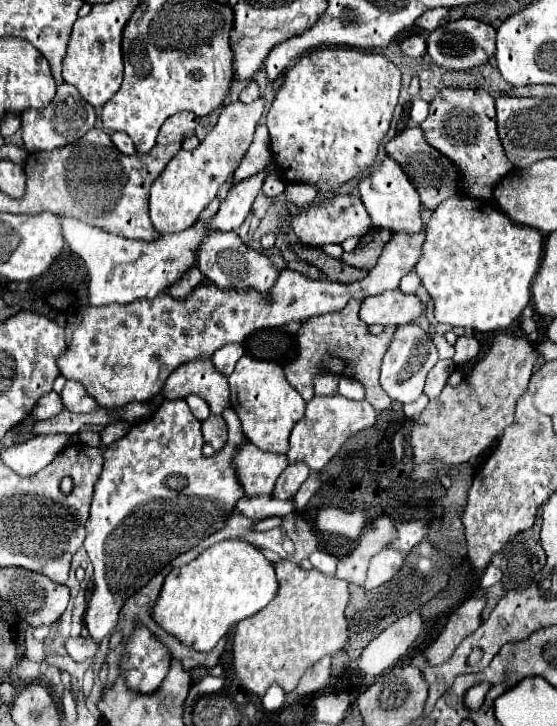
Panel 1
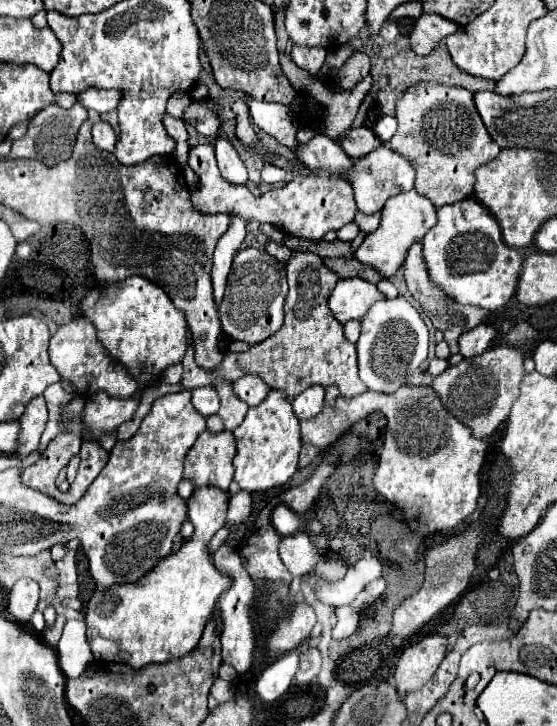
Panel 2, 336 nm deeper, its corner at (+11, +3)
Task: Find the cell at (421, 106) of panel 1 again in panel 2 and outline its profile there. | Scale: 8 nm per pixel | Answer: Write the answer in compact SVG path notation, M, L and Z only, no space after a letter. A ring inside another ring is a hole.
M382 116L382 118L378 120L378 124L374 126L374 132L376 132L376 136L378 136L382 142L390 142L390 138L392 138L394 132L396 132L396 128L398 128L398 122L396 122L394 116Z

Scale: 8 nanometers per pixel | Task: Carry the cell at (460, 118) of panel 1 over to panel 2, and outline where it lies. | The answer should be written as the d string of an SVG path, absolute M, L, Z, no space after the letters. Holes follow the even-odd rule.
M416 84L396 102L396 118L398 118L398 130L394 138L388 142L388 146L412 162L416 170L414 188L422 196L426 196L436 208L468 198L474 192L474 184L476 184L474 170L486 164L488 160L494 160L500 152L498 144L490 138L476 110L474 94L466 88L452 88L440 84Z

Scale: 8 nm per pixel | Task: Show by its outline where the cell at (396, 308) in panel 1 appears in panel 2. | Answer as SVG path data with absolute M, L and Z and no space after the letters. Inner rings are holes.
M362 278L338 280L328 306L342 324L348 320L362 320L362 316L372 308L372 304L386 300L386 296L370 282Z

